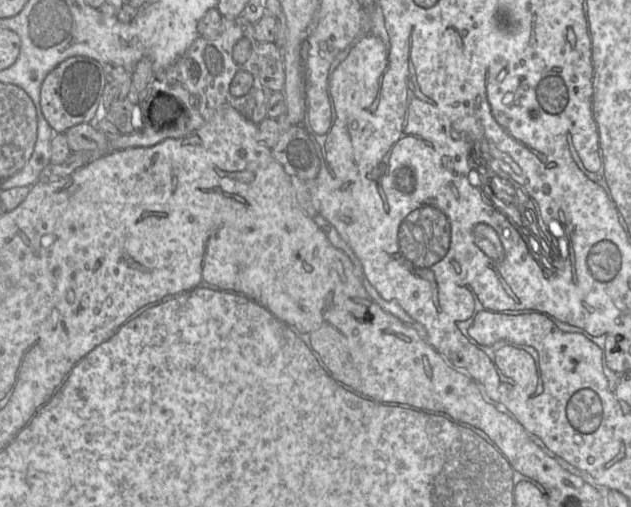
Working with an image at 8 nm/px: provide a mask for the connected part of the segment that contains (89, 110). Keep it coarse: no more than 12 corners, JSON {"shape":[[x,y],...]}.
{"shape":[[85,56],[58,64],[40,105],[55,133],[95,123],[103,64]]}

